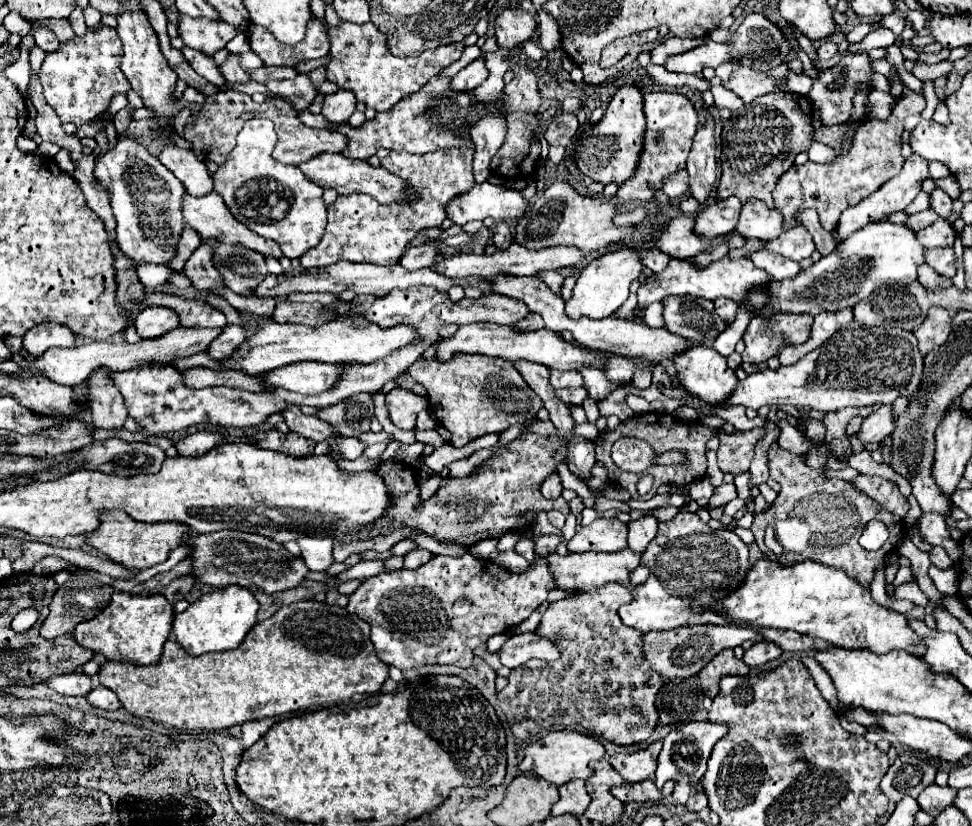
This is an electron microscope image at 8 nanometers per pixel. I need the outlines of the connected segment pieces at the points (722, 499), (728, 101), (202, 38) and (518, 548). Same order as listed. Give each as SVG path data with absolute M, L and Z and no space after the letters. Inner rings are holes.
M721 484L719 488L715 488L713 496L709 498L707 510L711 510L711 508L717 508L717 506L725 506L725 504L727 504L727 502L731 502L733 498L737 498L735 484Z
M723 84L711 86L710 91L715 96L715 106L717 108L729 108L729 110L739 110L743 106L743 102L739 100L739 96L735 96L735 92L731 92L729 88L723 88Z
M181 16L179 22L179 36L185 42L185 46L199 50L207 56L213 56L215 52L223 50L225 44L237 34L237 28L231 28L231 24L203 20L203 18L191 18Z
M521 538L517 544L515 544L515 552L519 552L525 560L533 562L537 556L533 552L533 540L531 538Z

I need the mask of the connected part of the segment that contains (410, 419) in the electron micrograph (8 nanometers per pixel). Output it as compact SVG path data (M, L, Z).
M393 388L387 394L387 408L391 422L401 430L413 430L417 414L429 406L429 400L405 388Z

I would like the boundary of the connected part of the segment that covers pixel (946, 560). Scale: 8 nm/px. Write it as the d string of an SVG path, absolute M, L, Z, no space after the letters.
M933 546L933 548L931 548L929 558L931 558L931 564L935 564L935 566L941 568L941 570L945 570L945 568L949 568L949 566L953 564L951 558L947 556L947 552L945 552L943 548L939 548L939 546Z

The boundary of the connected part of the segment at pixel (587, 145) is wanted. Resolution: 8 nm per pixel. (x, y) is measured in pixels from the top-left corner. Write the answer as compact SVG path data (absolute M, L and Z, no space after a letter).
M625 84L621 86L603 118L591 126L589 132L583 132L577 138L577 146L575 146L575 164L579 168L579 172L595 182L601 184L623 184L625 180L629 180L637 168L639 156L643 152L643 136L645 136L645 124L647 118L643 116L643 92L633 86L633 84Z

